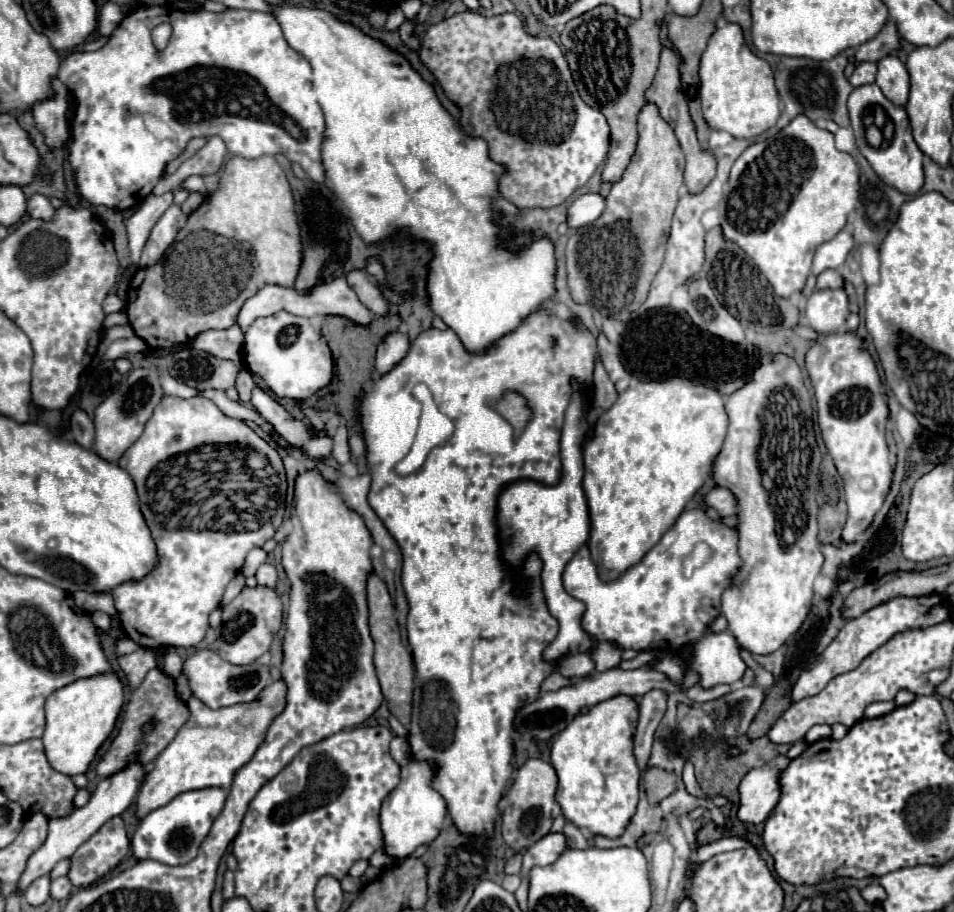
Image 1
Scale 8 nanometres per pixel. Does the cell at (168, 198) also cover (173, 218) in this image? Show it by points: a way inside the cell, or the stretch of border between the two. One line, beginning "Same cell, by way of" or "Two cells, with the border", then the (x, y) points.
Two cells, with the border (139, 268), (139, 260), (144, 245), (154, 225), (175, 204)

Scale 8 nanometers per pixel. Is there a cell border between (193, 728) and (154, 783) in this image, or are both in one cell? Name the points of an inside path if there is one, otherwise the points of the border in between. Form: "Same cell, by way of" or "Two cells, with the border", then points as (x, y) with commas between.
Same cell, by way of (169, 753)

